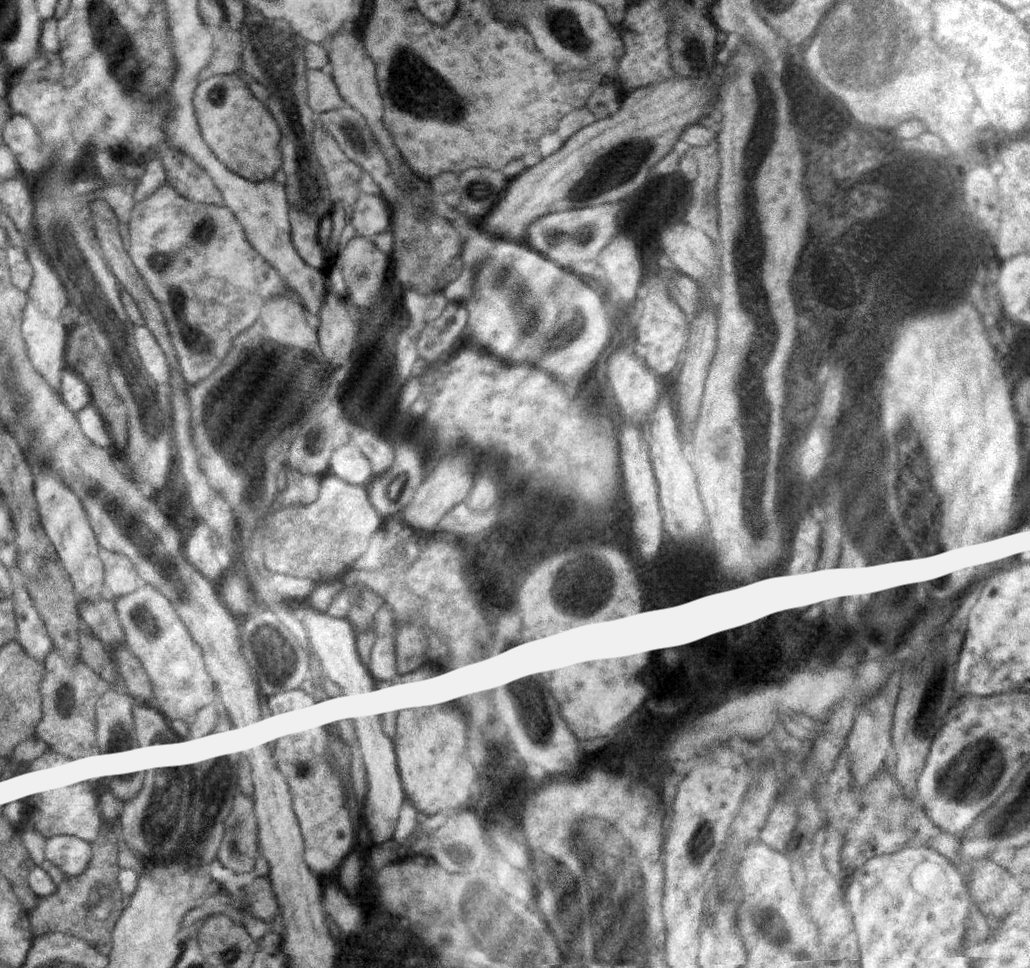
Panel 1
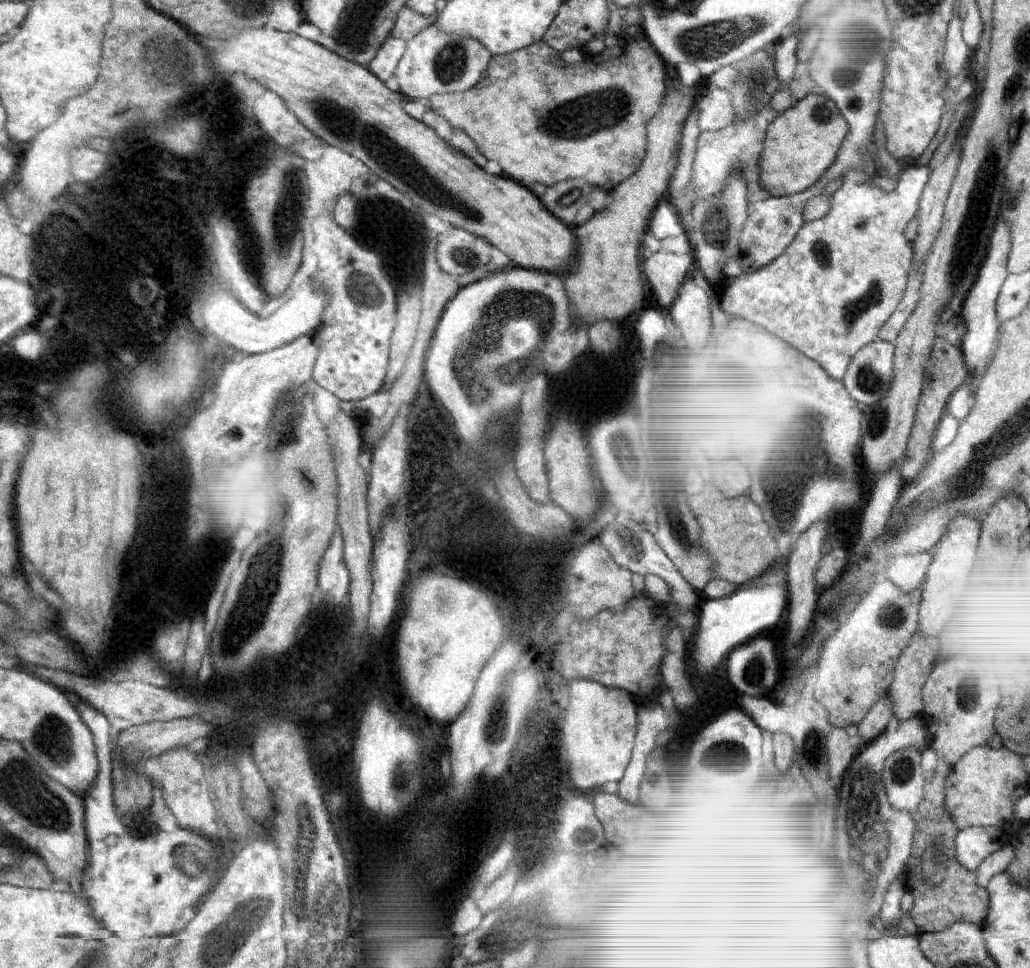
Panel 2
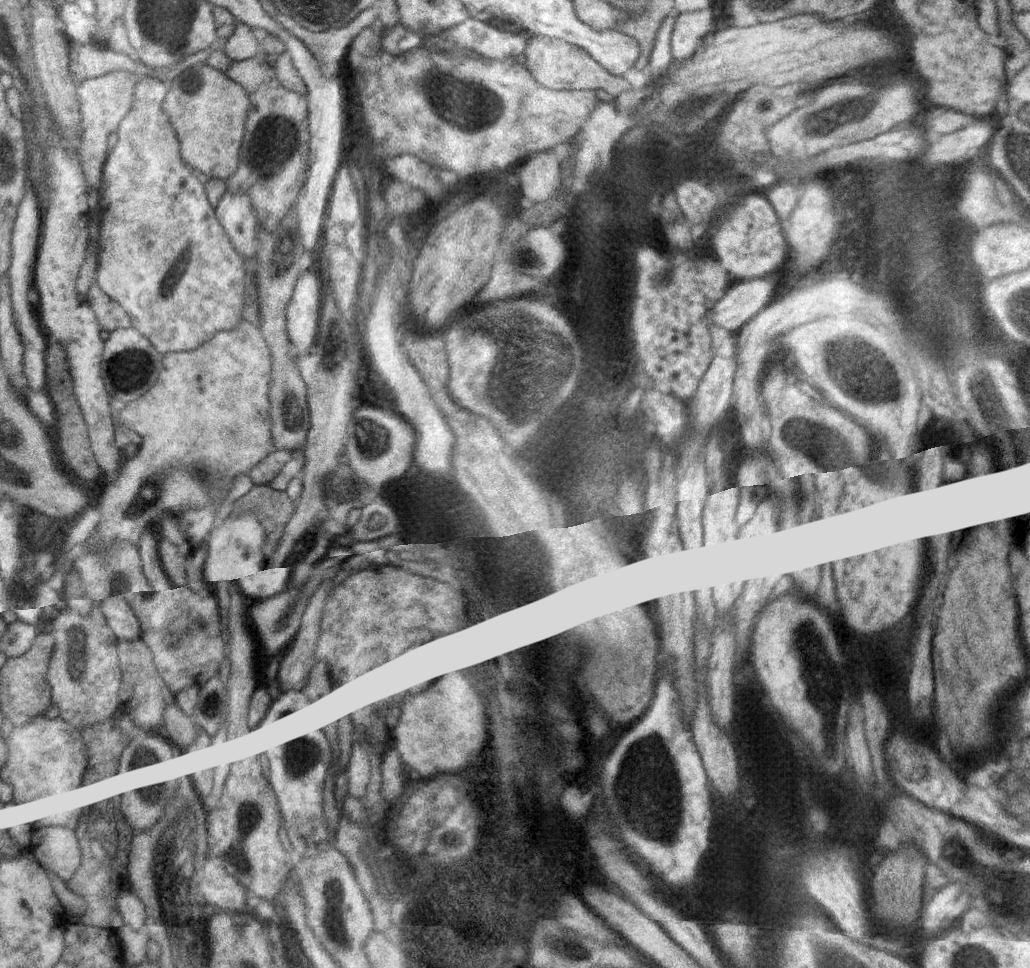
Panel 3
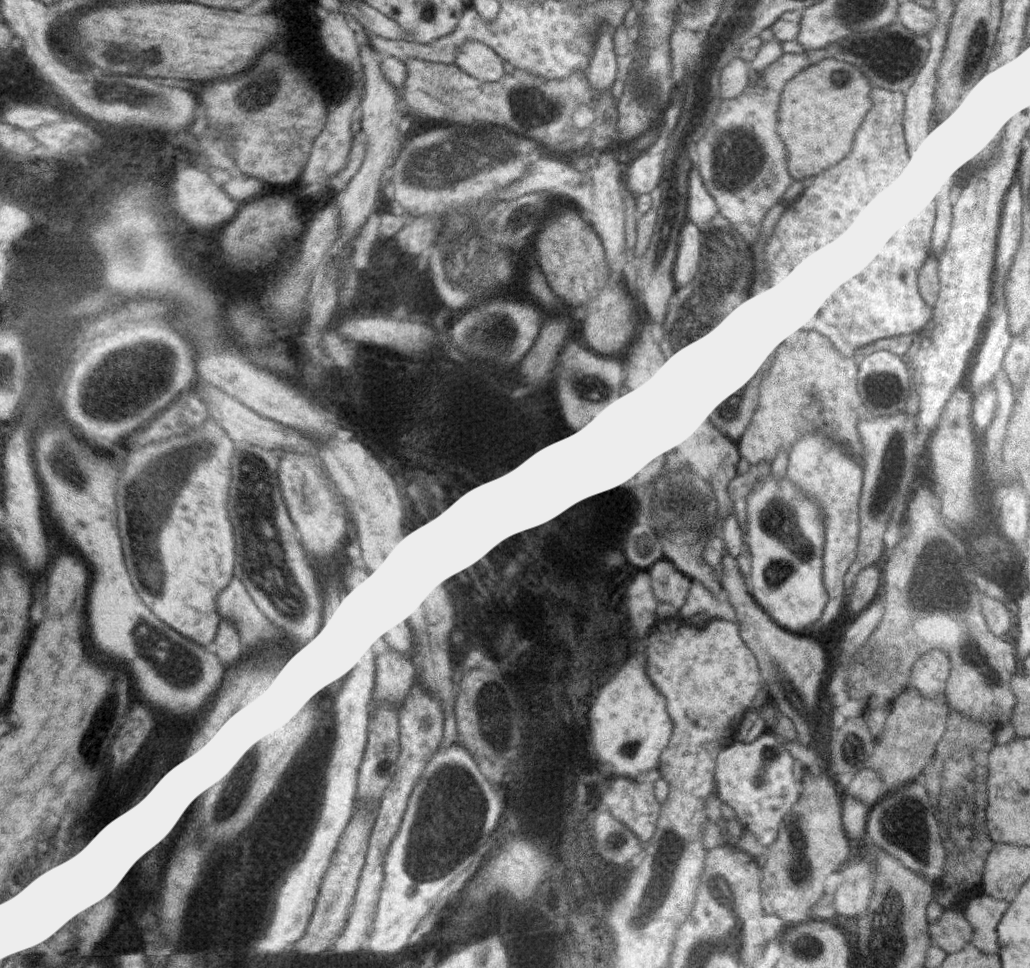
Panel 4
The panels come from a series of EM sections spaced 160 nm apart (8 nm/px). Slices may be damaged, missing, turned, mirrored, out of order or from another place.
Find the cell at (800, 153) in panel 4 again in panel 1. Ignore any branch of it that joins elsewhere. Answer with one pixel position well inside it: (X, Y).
(237, 125)

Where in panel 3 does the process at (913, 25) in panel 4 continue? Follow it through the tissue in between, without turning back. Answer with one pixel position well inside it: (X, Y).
(79, 27)

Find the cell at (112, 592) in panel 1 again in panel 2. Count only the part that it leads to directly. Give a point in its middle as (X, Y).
(907, 571)

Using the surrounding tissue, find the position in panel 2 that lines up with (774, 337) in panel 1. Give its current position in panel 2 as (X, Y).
(251, 355)

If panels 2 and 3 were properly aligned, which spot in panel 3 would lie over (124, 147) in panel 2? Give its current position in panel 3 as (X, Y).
(884, 140)

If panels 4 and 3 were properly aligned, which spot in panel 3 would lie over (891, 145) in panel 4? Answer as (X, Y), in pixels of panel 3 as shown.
(123, 151)

